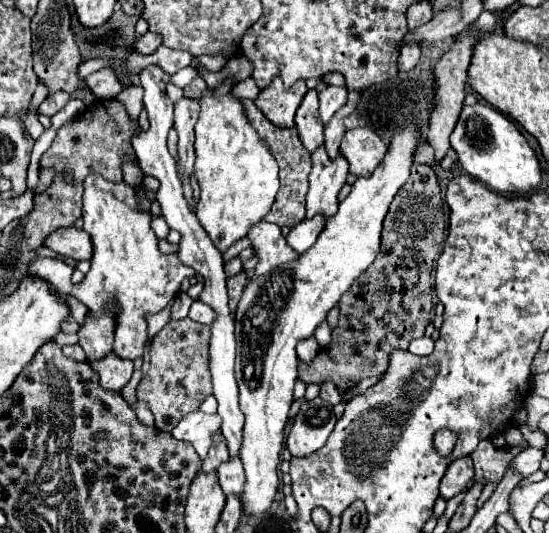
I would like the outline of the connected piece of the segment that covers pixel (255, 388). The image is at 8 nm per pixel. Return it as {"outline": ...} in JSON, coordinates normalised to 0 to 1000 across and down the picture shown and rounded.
{"outline":[[[741,227],[734,242],[719,242],[705,295],[676,332],[650,332],[639,362],[617,381],[617,396],[592,415],[574,460],[545,478],[545,486],[508,497],[479,520],[454,520],[428,583],[428,636],[435,640],[428,707],[435,722],[435,756],[446,775],[439,865],[450,891],[439,925],[443,959],[450,966],[483,962],[508,910],[508,854],[515,842],[515,805],[526,764],[534,756],[534,726],[541,715],[537,647],[570,629],[574,614],[592,602],[603,576],[643,527],[683,490],[694,452],[694,418],[709,385],[745,336],[756,291],[756,227]]]}

